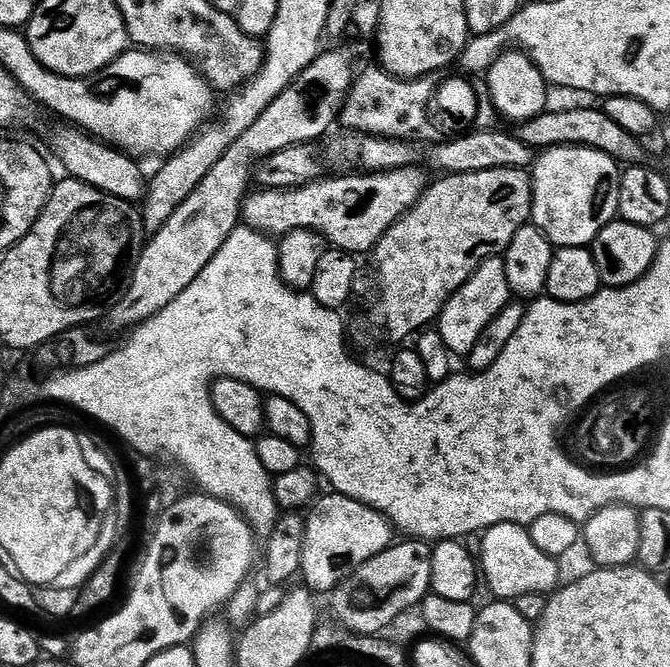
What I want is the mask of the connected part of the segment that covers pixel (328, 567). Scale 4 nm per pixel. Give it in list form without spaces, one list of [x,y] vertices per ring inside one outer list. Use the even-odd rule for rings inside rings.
[[[321,495],[307,513],[304,553],[301,558],[302,576],[308,579],[307,587],[316,594],[328,594],[332,589],[339,588],[349,572],[362,566],[378,553],[385,552],[394,540],[393,525],[377,508],[349,496],[327,495]]]

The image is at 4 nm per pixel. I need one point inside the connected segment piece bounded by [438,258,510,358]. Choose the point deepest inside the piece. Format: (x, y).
(463, 320)

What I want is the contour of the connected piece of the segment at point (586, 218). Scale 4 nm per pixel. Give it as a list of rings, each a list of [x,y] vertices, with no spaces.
[[[561,146],[541,151],[531,169],[532,219],[531,223],[556,248],[586,248],[596,243],[598,234],[607,224],[617,219],[620,211],[621,165],[597,148]]]

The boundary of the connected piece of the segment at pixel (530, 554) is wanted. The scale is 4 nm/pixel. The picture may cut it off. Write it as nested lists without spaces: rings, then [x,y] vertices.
[[[502,522],[483,533],[481,540],[484,541],[480,544],[480,552],[478,548],[478,564],[482,569],[482,580],[485,585],[488,583],[497,601],[514,602],[526,594],[548,594],[561,583],[557,557],[538,550],[525,525]]]

